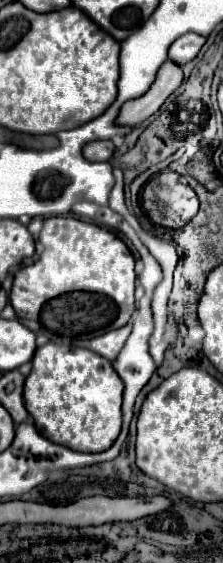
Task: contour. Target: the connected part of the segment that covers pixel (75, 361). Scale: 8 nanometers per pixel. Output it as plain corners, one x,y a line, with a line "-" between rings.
59,336
57,340
50,340
45,346
37,348
31,364
33,368
25,380
25,406
35,420
39,434
75,452
105,452
107,448
111,448
121,430
123,394
123,382
113,370
111,362
89,349
76,347
70,337

